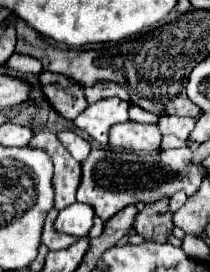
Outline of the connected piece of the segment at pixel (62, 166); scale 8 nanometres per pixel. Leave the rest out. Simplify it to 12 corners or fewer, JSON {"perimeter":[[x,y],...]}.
{"perimeter":[[37,133],[29,147],[45,149],[55,165],[55,209],[75,203],[81,163],[57,141]]}

